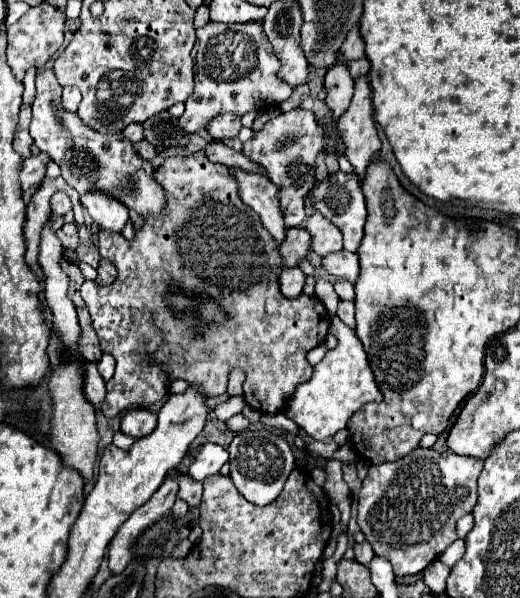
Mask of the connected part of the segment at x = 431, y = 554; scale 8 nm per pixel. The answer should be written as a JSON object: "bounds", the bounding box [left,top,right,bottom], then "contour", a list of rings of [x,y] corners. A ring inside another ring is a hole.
{"bounds":[357,448,479,576],"contour":[[[417,448],[395,462],[369,468],[359,492],[357,524],[373,552],[377,548],[391,548],[385,556],[395,576],[411,576],[425,570],[457,540],[455,522],[475,506],[479,472],[479,458],[459,456],[451,450],[435,452],[433,448]]]}

